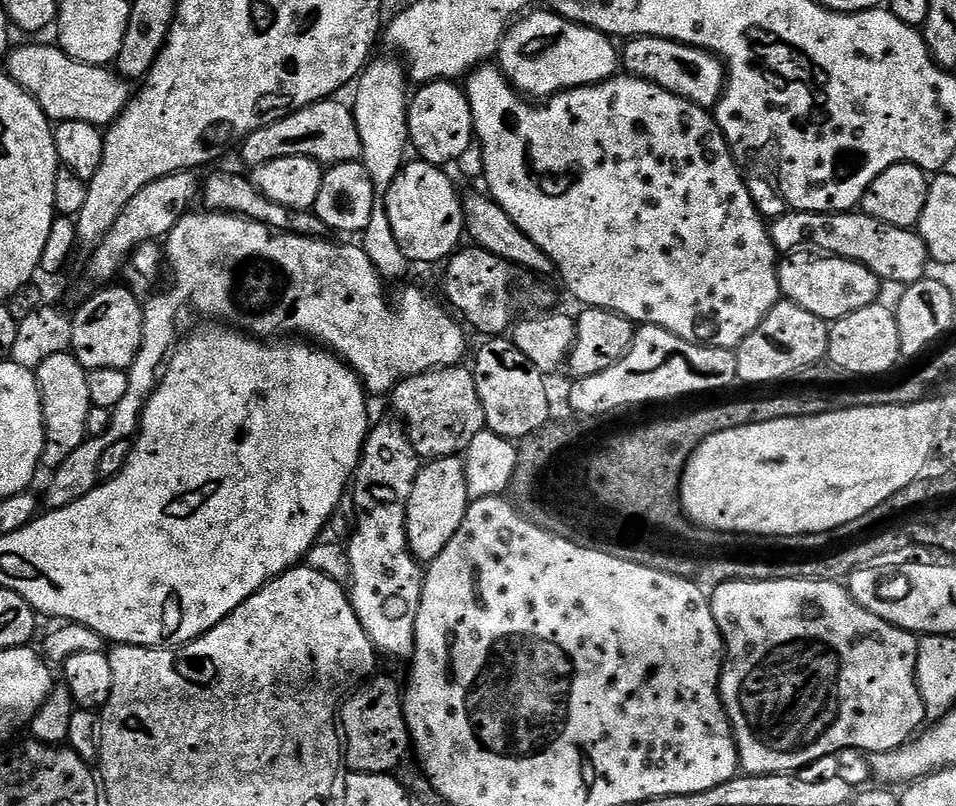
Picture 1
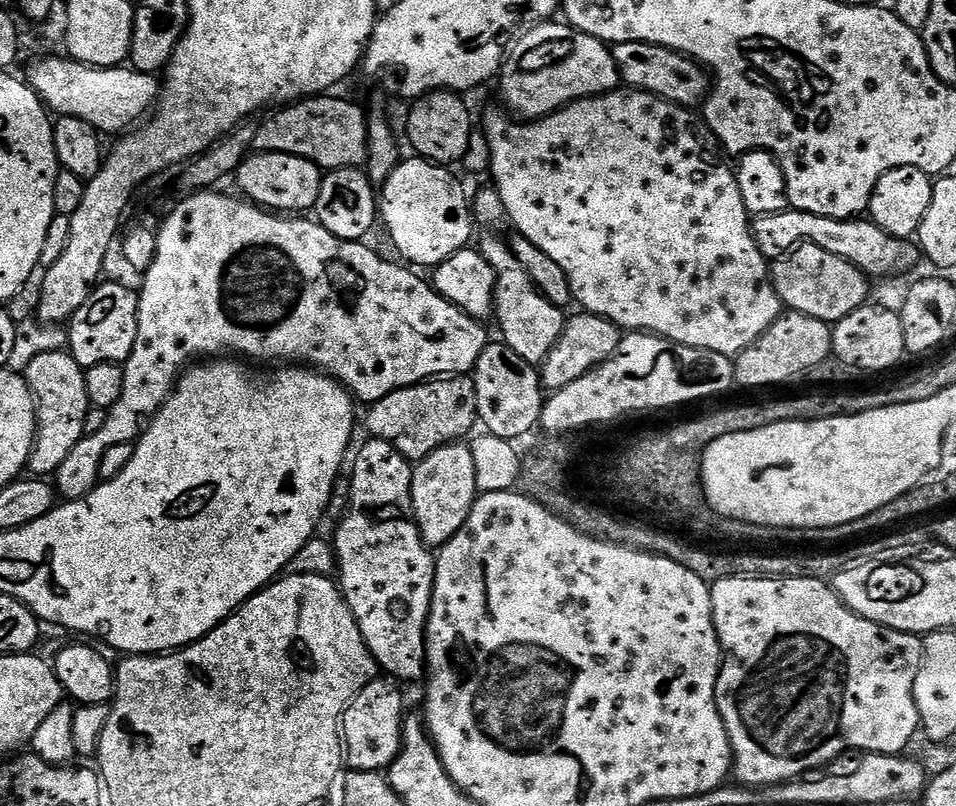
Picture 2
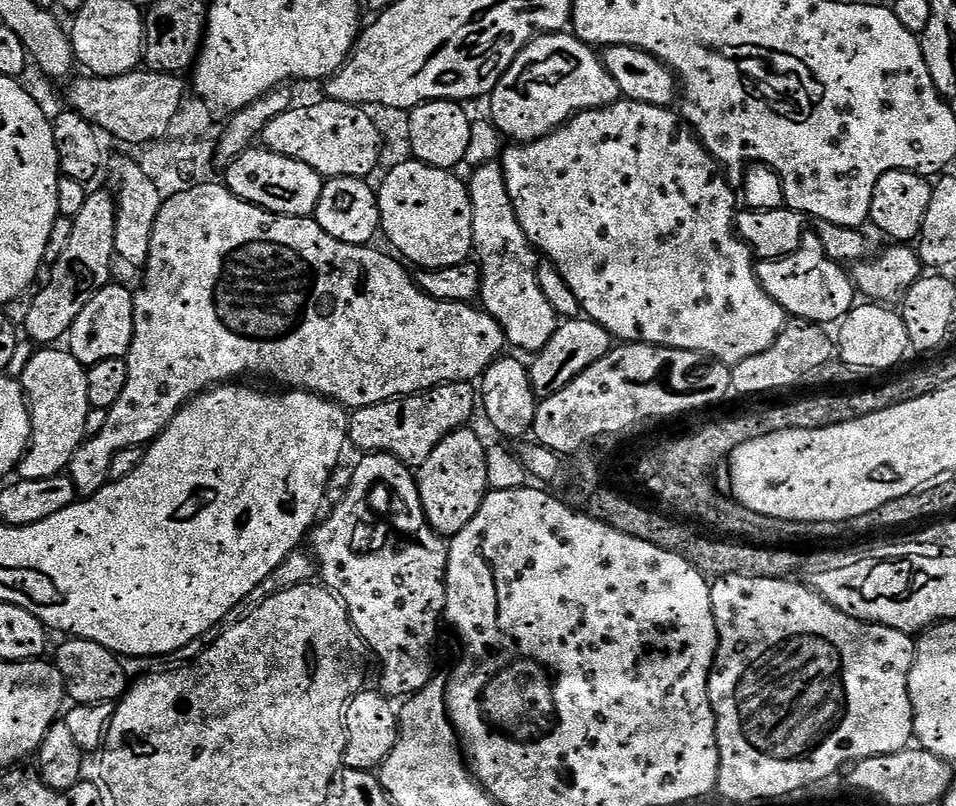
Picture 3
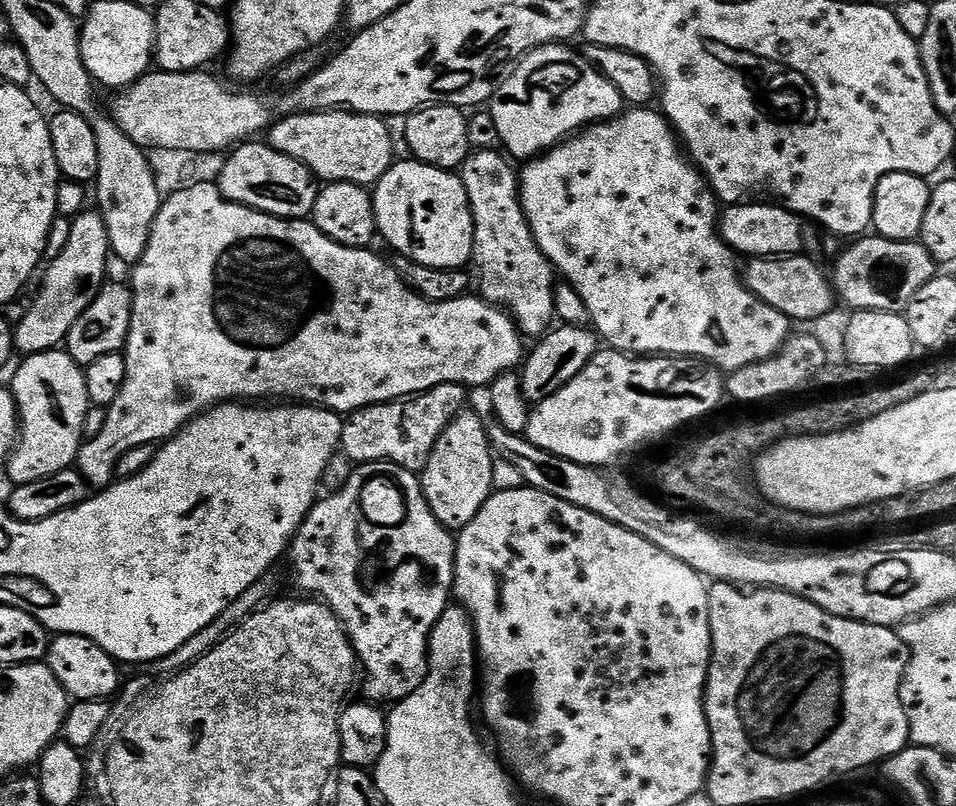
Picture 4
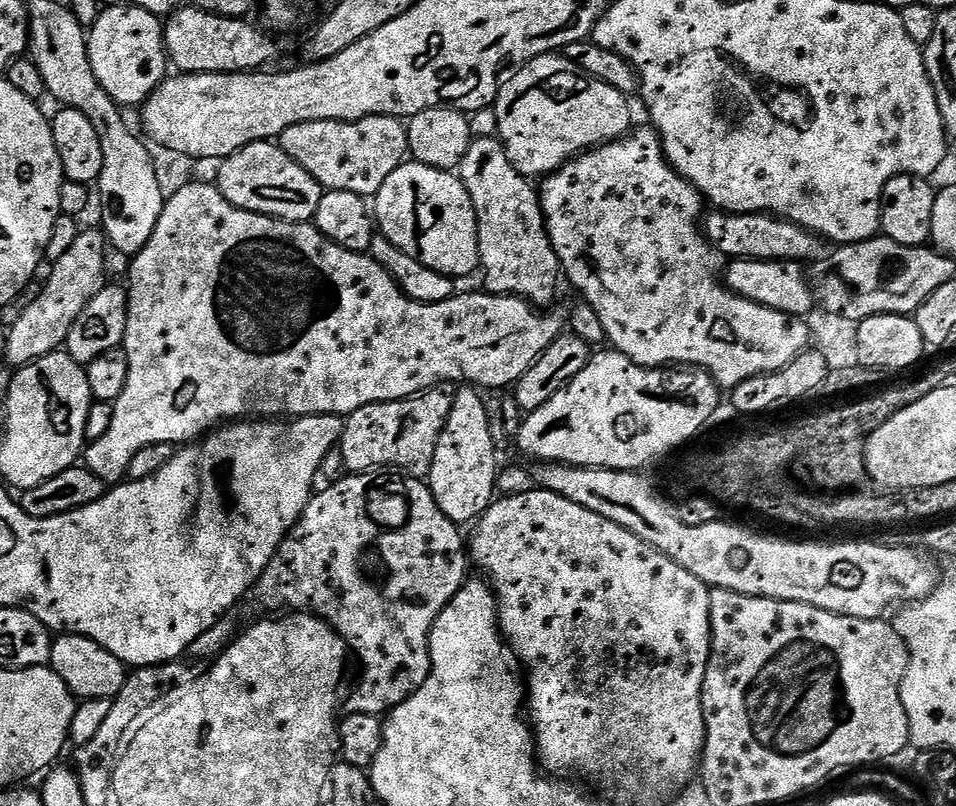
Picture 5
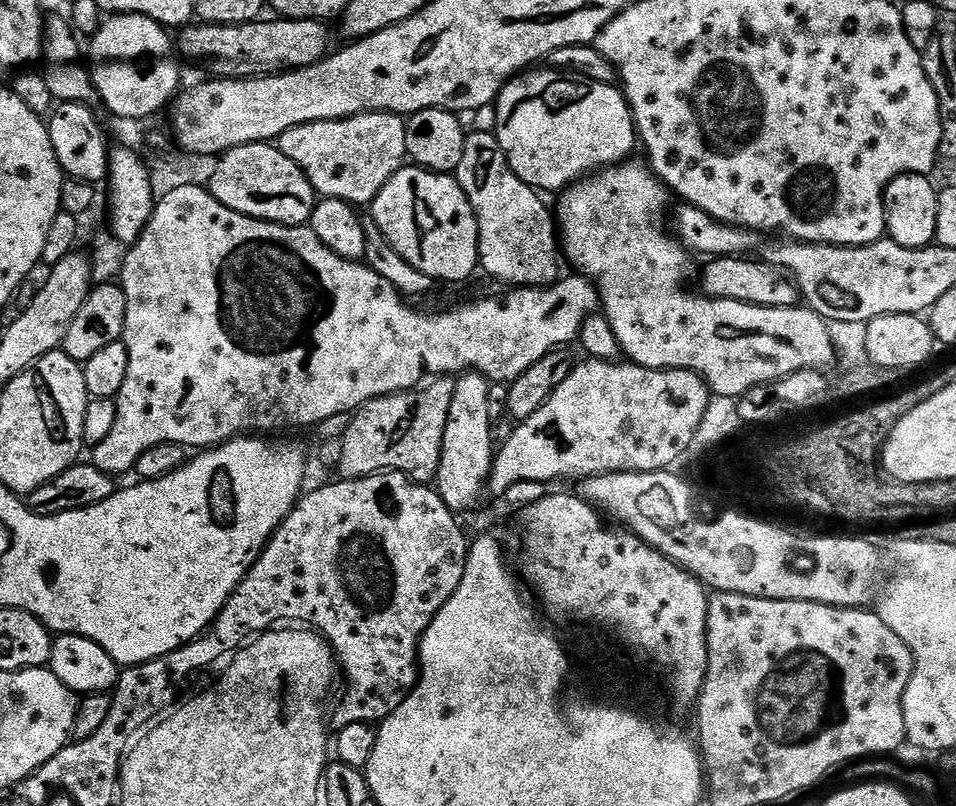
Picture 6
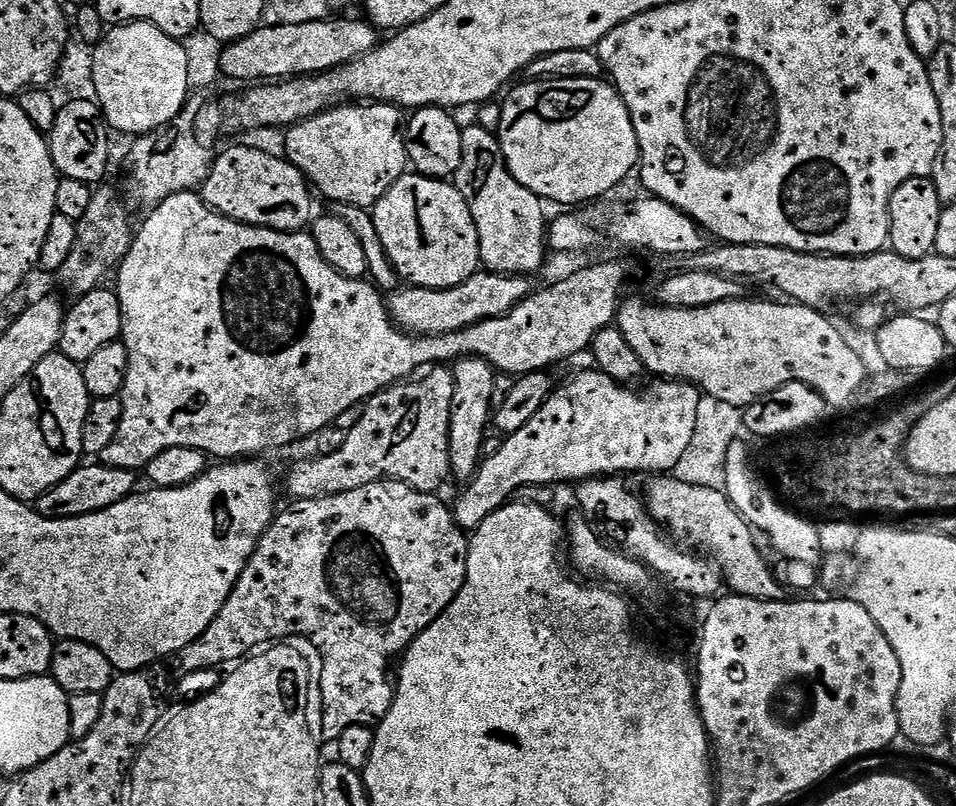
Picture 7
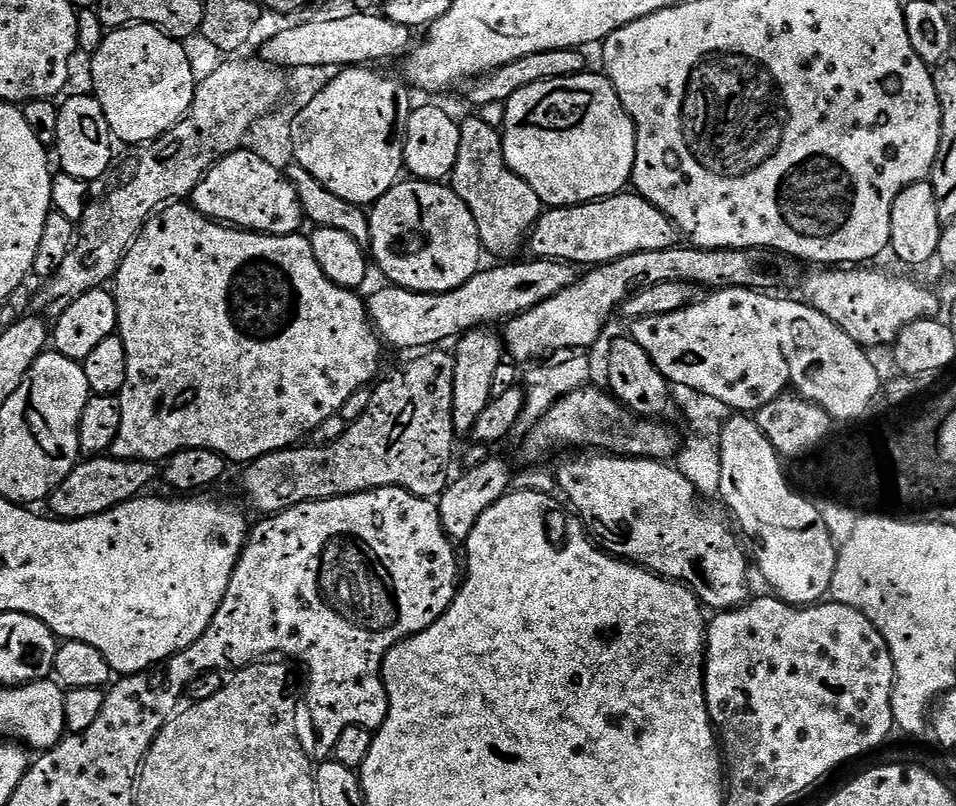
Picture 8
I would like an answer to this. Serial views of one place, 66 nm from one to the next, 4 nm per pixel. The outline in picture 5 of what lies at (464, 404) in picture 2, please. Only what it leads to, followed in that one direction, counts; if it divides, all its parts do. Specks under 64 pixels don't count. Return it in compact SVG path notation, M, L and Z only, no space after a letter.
M437 386L418 396L407 396L404 400L391 400L354 410L351 416L343 421L344 432L338 438L338 456L340 452L345 466L348 467L347 471L355 474L373 470L399 470L409 476L427 477L434 462L434 450L438 446L438 438L450 418L453 395L451 387Z

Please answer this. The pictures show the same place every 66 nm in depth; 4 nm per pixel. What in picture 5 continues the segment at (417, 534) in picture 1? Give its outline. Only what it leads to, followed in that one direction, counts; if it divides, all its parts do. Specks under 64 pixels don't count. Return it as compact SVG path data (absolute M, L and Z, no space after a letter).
M464 386L461 389L452 397L450 418L438 438L426 483L434 494L434 502L438 502L438 510L442 510L450 522L465 526L479 520L497 495L498 449L494 438L490 438L485 397L475 387Z

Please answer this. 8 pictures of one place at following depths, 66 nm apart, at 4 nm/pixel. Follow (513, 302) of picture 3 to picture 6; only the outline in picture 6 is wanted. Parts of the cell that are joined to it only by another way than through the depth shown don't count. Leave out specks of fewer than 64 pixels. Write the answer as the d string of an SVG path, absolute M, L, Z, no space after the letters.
M472 130L465 135L462 162L454 175L476 215L482 272L500 284L512 284L508 286L513 289L557 283L560 260L562 264L557 221L548 213L545 197L514 174L493 133Z

